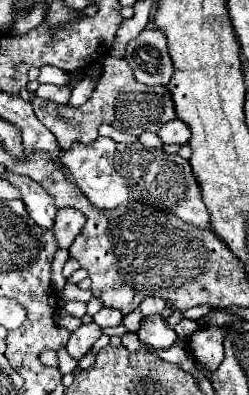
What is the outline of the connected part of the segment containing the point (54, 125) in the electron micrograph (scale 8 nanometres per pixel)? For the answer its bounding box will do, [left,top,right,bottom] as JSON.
[32,58,176,150]

